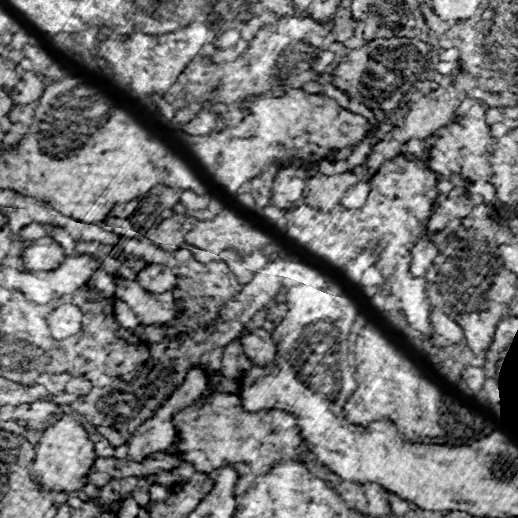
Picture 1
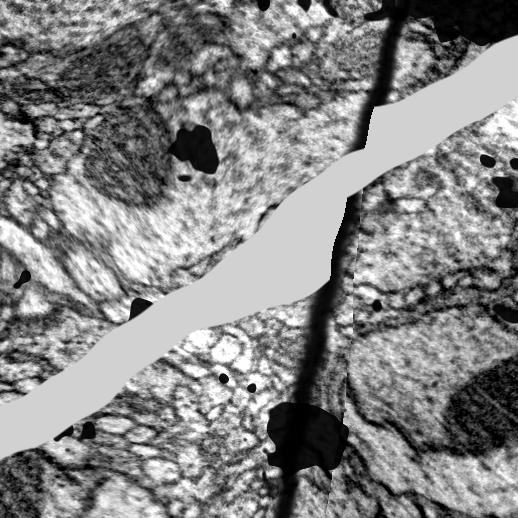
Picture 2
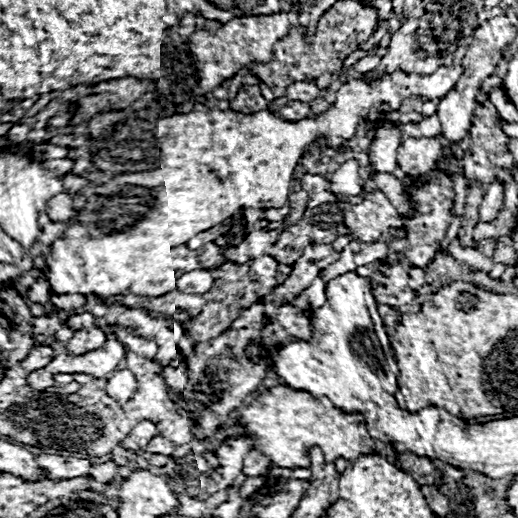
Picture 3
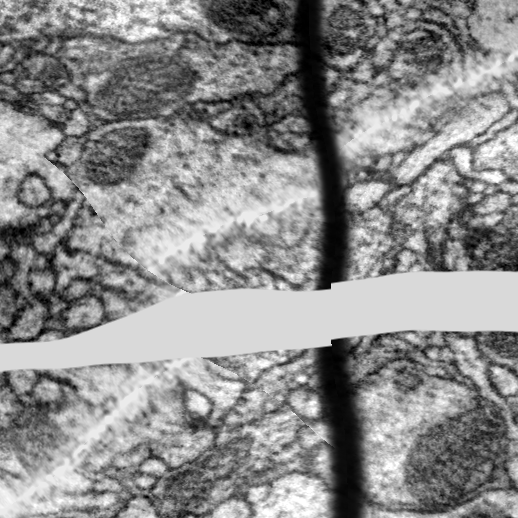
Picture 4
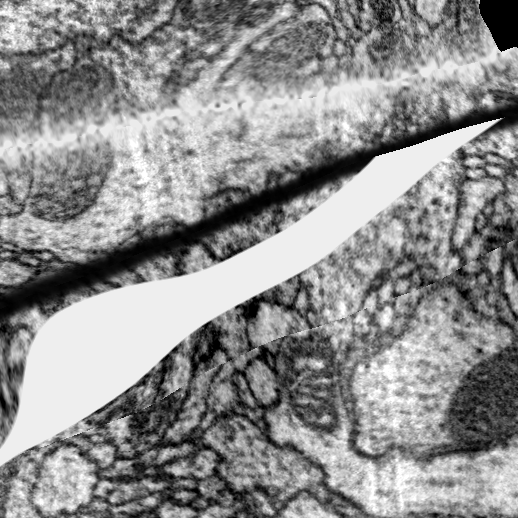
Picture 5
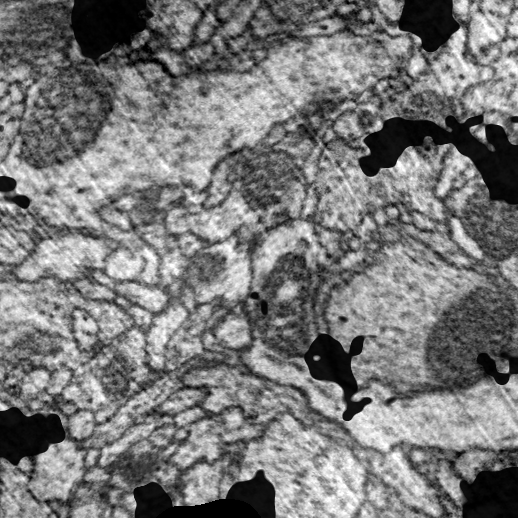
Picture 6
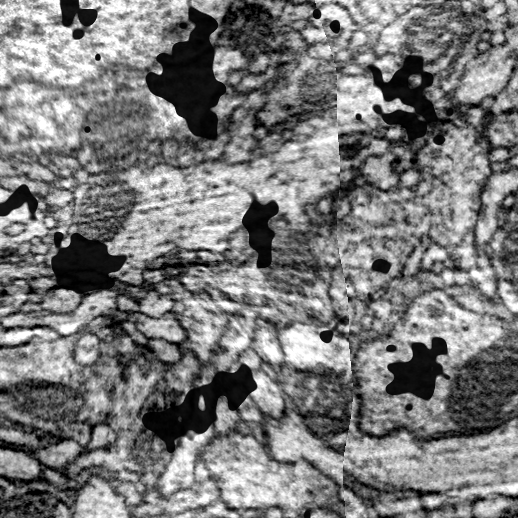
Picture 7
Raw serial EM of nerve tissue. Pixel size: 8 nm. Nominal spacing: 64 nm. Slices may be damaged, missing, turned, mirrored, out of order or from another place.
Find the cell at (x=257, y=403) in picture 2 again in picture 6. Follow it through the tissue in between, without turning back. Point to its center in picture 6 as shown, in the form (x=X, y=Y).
(x=165, y=325)

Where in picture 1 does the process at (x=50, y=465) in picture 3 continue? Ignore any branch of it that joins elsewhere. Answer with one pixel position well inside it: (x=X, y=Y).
(x=27, y=397)

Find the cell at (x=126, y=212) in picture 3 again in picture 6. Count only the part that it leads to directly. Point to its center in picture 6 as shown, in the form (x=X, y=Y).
(x=86, y=136)

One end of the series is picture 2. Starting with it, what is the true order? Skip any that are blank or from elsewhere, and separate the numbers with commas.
2, 6, 5, 7, 1, 4, 3

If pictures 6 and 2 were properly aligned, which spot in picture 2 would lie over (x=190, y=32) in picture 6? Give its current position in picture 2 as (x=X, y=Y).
(x=263, y=59)

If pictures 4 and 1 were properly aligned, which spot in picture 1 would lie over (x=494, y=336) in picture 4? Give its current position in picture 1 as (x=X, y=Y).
(x=442, y=283)

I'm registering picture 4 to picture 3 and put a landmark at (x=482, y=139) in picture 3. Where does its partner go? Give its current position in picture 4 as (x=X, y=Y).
(x=427, y=187)

